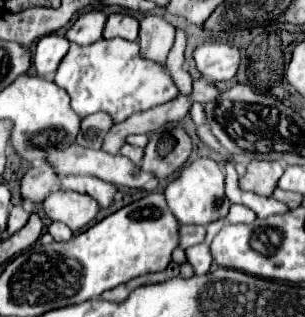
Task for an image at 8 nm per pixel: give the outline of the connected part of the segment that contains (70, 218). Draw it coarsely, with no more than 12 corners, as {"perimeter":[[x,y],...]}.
{"perimeter":[[53,190],[43,212],[77,232],[97,216],[87,194]]}

